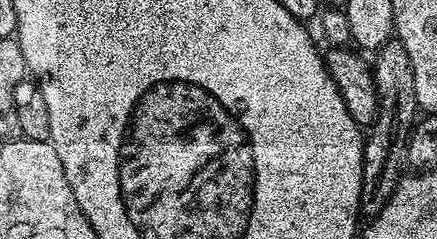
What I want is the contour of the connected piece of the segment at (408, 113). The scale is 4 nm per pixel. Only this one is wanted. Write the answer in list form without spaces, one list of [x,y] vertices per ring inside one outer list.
[[[392,37],[375,53],[374,75],[376,117],[363,143],[362,190],[359,211],[368,218],[379,214],[398,187],[402,178],[401,164],[406,141],[415,125],[418,102],[414,90],[414,74],[406,47],[398,37]]]

